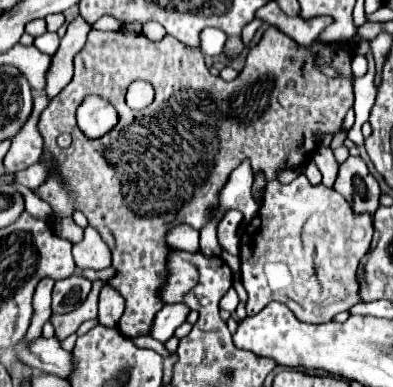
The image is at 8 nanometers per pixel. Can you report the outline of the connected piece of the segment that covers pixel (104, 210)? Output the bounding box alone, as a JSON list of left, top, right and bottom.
[34,28,354,338]

